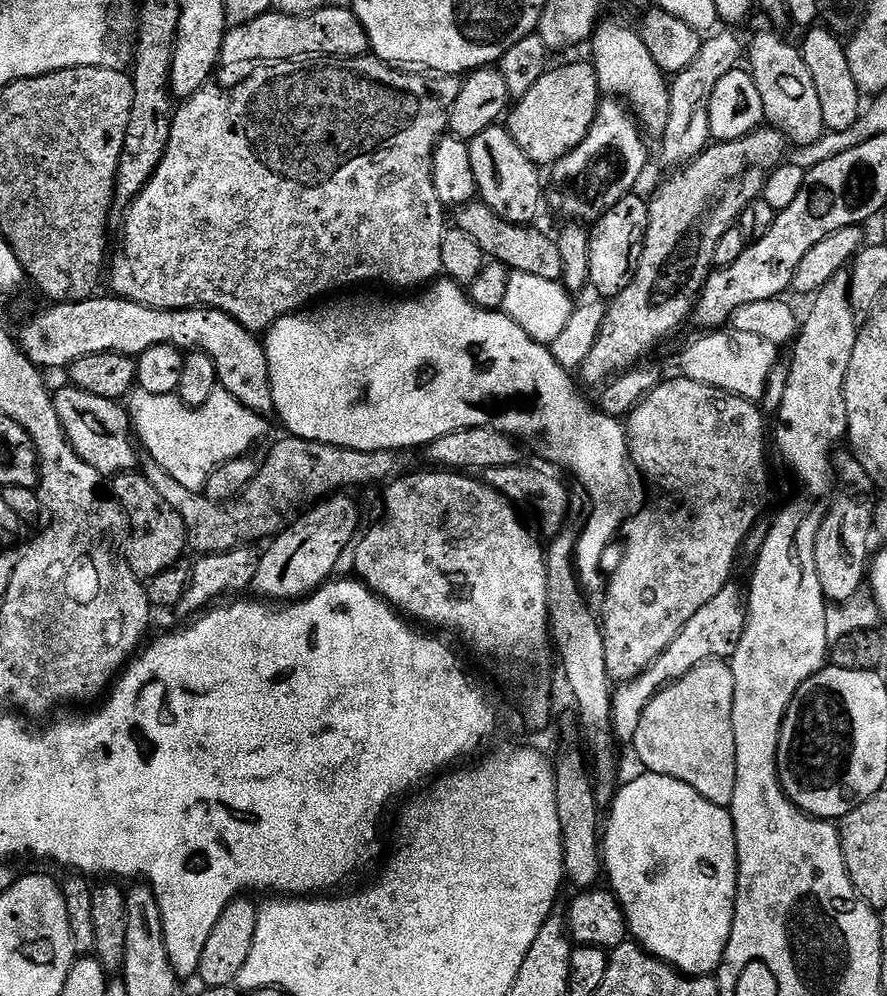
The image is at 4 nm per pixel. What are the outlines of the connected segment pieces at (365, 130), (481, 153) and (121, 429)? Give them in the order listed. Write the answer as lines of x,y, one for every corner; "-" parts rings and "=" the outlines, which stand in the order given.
371,54
360,56
357,60
332,58
327,62
265,64
253,67
249,72
252,73
229,92
223,92
215,88
215,83
209,82
175,109
170,142
162,162
148,185
127,205
124,252
118,253
116,261
110,264
111,291
122,300
162,310
217,308
246,326
246,330
264,334
283,316
307,309
313,302
336,294
331,292
339,288
352,288
355,284
389,284
392,288
416,290
431,285
444,271
442,238
446,231
446,206
438,198
438,190
434,190
432,155
436,141
449,131
448,117
460,93
461,77
401,70
=
493,126
482,130
467,141
470,150
470,166
474,166
474,178
479,199
494,214
498,214
511,224
531,225
540,212
542,188
540,192
541,169
518,147
518,142
508,133
507,127
=
71,386
63,387
55,389
52,402
66,432
66,438
78,454
78,458
90,462
90,466
94,466
94,470
98,470
105,478
133,471
137,467
138,444
134,439
134,429
127,407
115,400
86,394
86,390
78,390

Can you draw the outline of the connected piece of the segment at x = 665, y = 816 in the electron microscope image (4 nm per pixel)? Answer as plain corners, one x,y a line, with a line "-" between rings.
645,771
643,775
634,777
625,788
623,785
617,791
602,828
602,872
606,877
607,887
618,898
626,914
631,939
644,951
657,956
663,964
672,965
676,971
683,972
686,976
711,976
719,969
722,958
726,954
726,942
730,942
730,930
734,922
738,850
731,811
722,806
714,806
714,802
702,798
702,794
694,790
694,786
686,786
686,782
678,782
678,778
666,778
662,774
654,774
650,771

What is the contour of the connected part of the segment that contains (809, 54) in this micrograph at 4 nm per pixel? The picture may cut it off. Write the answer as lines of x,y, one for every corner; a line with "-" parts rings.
813,26
803,33
804,44
799,45
800,56
806,62
806,70
810,70
810,78
814,78
814,87
818,90
818,98
822,105
822,122
830,132
850,130
854,122
862,115
862,94
854,82
854,74
850,74
850,62
845,41
835,32
824,26

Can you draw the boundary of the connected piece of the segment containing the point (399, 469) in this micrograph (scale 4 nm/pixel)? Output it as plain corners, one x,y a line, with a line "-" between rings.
291,434
285,435
285,437
285,440
278,441
269,450
264,464
262,460
256,471
256,477
248,484
244,492
235,500
224,503
211,500
204,492
186,490
186,486
182,486
182,482
170,478
170,474
166,470
162,470
162,466
158,462
154,462
151,458
145,459
145,464
142,464
144,477
150,482
150,486
154,486
154,490
158,490
158,494
162,494
162,498
166,498
166,502
170,502
170,506
174,506
174,510
178,510
178,514
186,526
186,538
191,551
196,551
196,554
200,556
209,556
219,552
229,552
235,548
259,545
259,540
267,541
269,538
275,538
285,532
305,510
321,503
325,498
339,493
341,490
360,488
363,484
381,483
380,485
383,485
393,478
407,477
407,472
412,468
413,453
408,450
391,448
377,452
363,452
317,440
303,440

